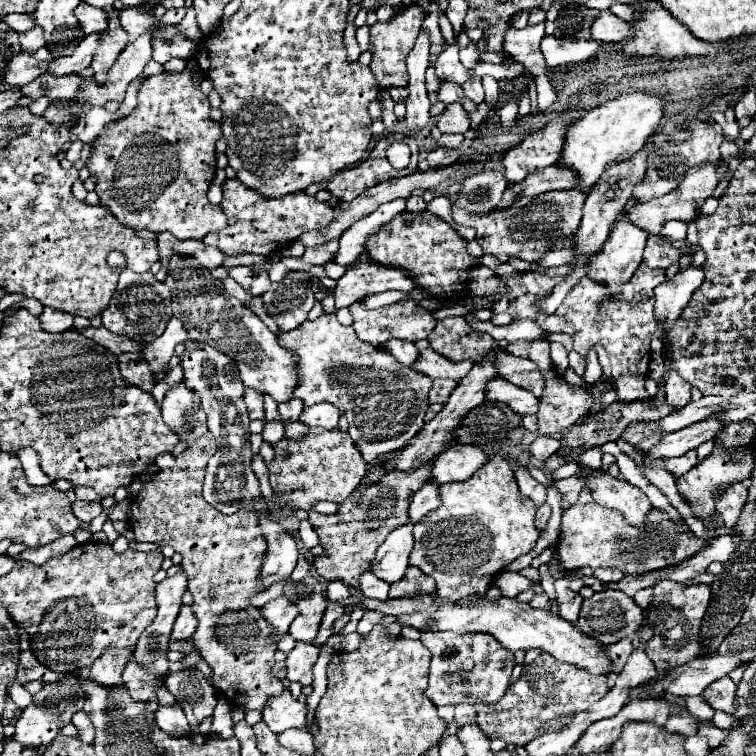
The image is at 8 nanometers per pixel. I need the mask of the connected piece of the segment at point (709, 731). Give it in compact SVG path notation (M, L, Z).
M702 722L702 724L700 724L698 734L700 734L700 736L706 736L712 748L718 748L722 742L726 742L726 740L728 740L728 732L726 732L726 730L720 730L720 728L710 726L710 724L706 724L706 722Z

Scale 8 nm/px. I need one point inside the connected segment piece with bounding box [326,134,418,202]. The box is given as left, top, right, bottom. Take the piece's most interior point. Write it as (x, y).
(349, 184)

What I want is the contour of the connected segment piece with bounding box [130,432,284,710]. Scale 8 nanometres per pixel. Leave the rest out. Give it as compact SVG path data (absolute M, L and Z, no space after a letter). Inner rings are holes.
M206 432L176 456L172 468L154 474L132 500L130 528L138 542L172 546L182 554L182 570L188 574L188 590L194 596L192 610L198 618L192 644L212 666L214 686L232 692L232 704L244 706L244 710L262 710L266 698L280 694L284 686L282 680L272 674L276 662L272 628L260 618L260 610L248 602L250 596L260 592L256 574L260 572L260 562L264 562L268 542L258 528L258 516L250 504L226 516L204 502L202 482L206 464L214 452L216 438Z

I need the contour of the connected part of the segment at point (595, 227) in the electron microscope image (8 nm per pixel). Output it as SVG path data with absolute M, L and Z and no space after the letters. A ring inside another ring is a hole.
M648 142L640 152L636 152L628 162L620 162L620 164L612 164L604 174L602 180L596 184L596 188L592 188L592 192L586 198L584 204L584 216L582 216L582 224L576 232L576 246L574 252L600 252L608 234L612 232L612 226L616 224L616 218L620 218L624 206L628 204L628 200L632 198L632 190L636 184L640 184L644 180L644 172L646 172L646 160L648 160L648 152L652 150L652 144Z

